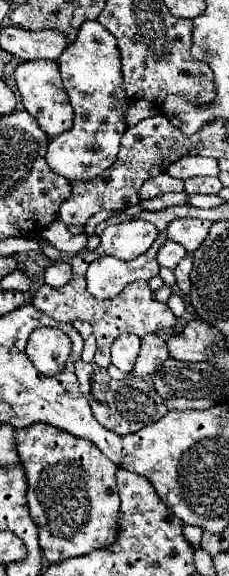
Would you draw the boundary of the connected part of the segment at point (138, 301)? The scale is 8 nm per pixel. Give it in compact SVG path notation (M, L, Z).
M100 249L88 253L82 251L78 255L74 255L72 259L72 269L74 269L74 277L68 281L68 285L62 285L60 289L52 289L50 285L42 285L40 291L36 291L32 295L32 305L40 311L44 311L48 317L56 319L56 321L88 321L94 327L94 335L96 335L96 343L98 343L98 351L94 361L100 367L108 367L110 365L110 345L116 337L124 335L124 333L134 333L138 337L144 337L146 333L156 333L160 329L170 329L176 325L176 317L170 311L170 307L166 303L158 303L152 299L152 291L148 289L146 281L134 281L128 283L120 295L116 295L114 299L96 299L86 291L86 269L92 261L96 261L98 257L102 257L104 253Z

